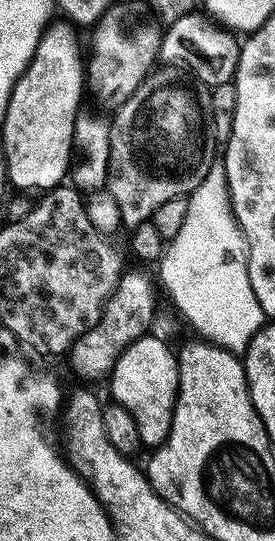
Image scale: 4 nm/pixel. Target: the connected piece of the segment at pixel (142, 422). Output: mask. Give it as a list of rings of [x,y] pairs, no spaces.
[[[146,334],[140,336],[134,344],[129,344],[123,350],[121,357],[115,362],[111,373],[111,381],[113,380],[112,399],[120,408],[127,410],[127,414],[131,414],[131,418],[135,420],[135,426],[139,428],[141,443],[146,449],[149,448],[149,450],[160,448],[169,436],[175,402],[177,401],[178,377],[177,352],[174,349],[169,349],[159,337],[153,335]]]

